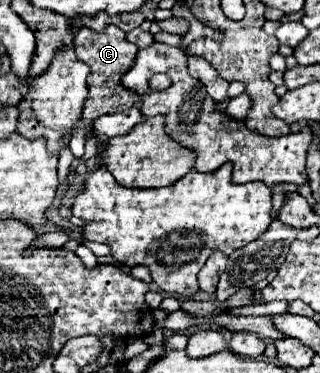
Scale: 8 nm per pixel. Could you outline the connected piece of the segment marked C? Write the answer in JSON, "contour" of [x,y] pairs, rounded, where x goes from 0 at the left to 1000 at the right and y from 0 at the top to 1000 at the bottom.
{"contour":[[[338,70],[319,91],[300,91],[281,75],[250,75],[244,91],[231,97],[231,129],[250,161],[263,161],[281,177],[281,198],[275,198],[275,263],[263,273],[256,290],[256,316],[288,327],[306,311],[325,306],[356,306],[356,300],[394,300],[400,290],[413,290],[431,273],[431,252],[419,252],[413,241],[394,241],[375,225],[381,198],[400,188],[400,177],[413,177],[419,145],[431,134],[425,118],[406,118],[394,107],[394,91],[369,75],[369,70]]]}

